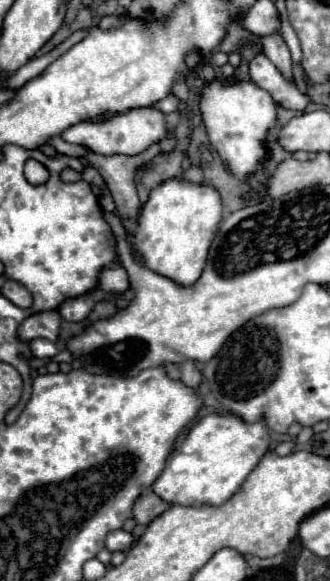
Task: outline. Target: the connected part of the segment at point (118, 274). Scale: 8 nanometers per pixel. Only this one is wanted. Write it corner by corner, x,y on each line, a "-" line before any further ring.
105,268
99,276
99,288
109,296
123,294
129,288
129,276
125,268

